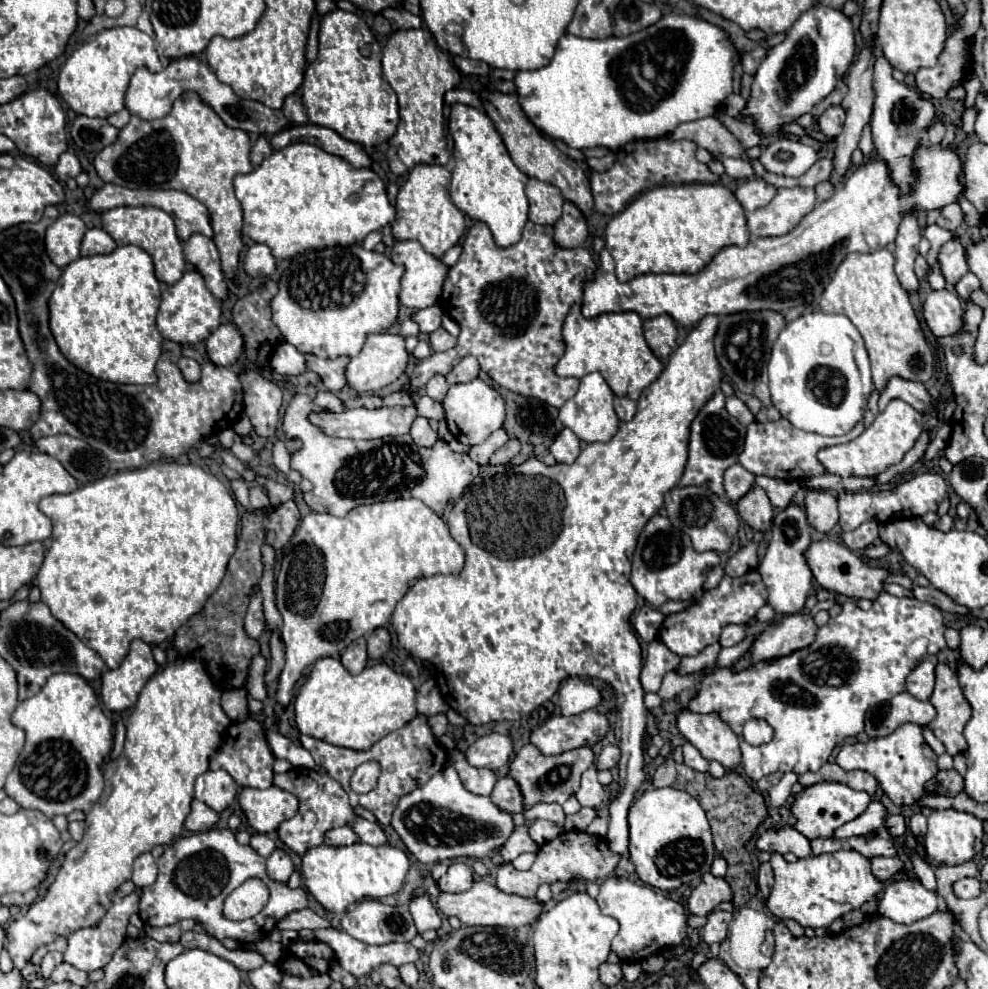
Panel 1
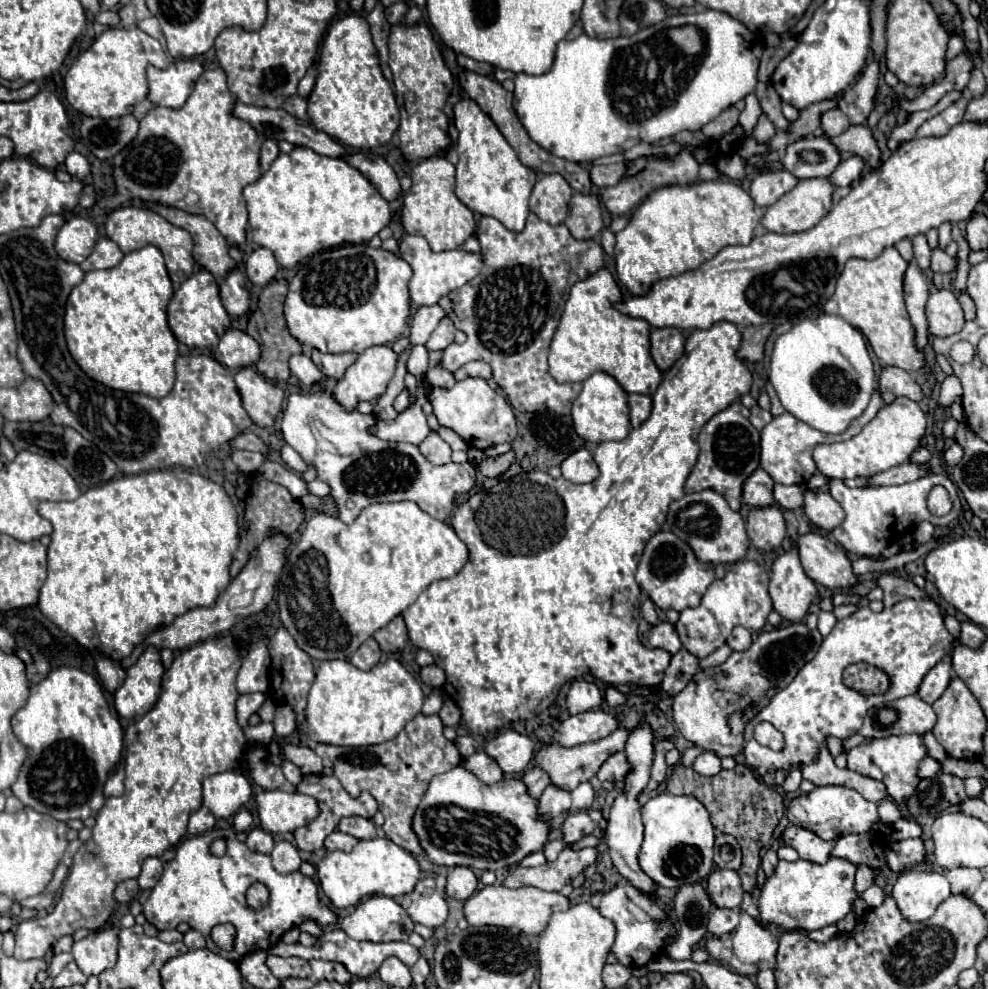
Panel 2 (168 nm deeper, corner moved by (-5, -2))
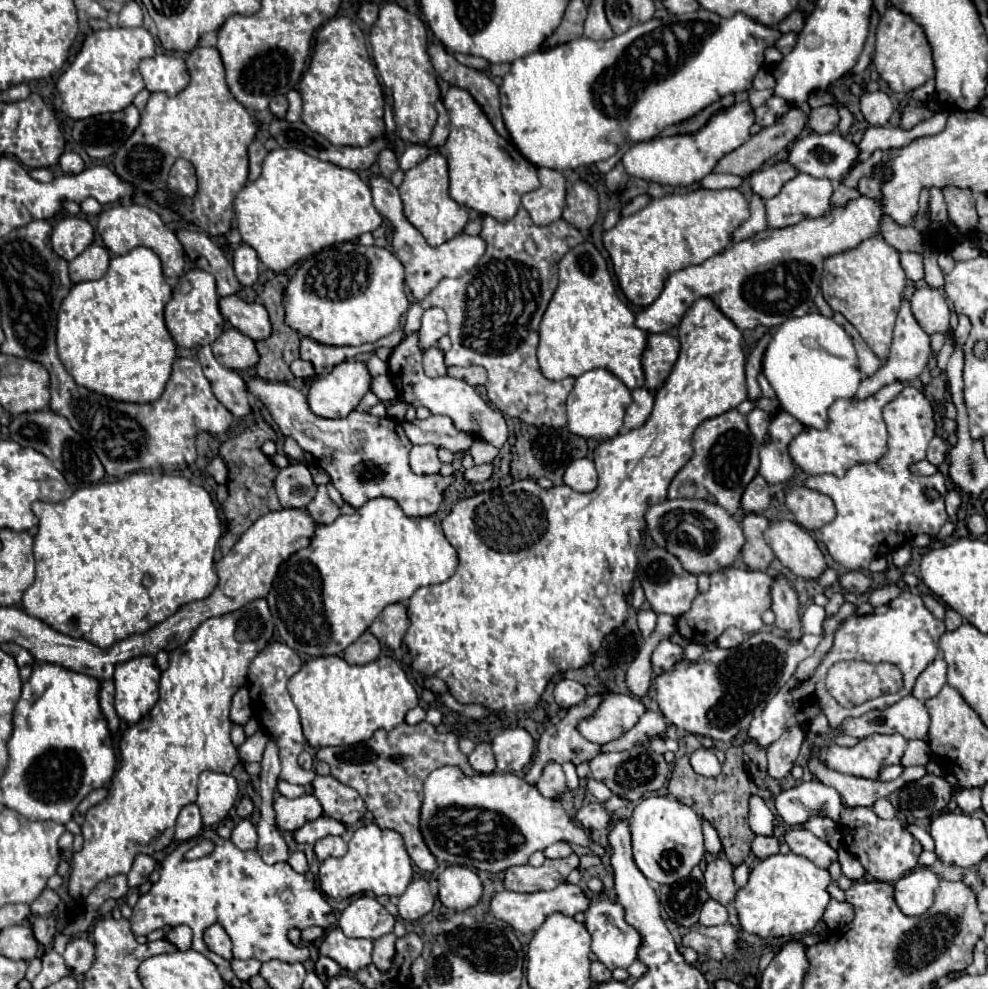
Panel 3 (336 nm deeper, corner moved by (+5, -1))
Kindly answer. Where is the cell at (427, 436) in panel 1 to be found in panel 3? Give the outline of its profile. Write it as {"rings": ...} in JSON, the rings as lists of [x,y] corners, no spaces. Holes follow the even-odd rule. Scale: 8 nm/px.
{"rings":[[[412,446],[410,450],[410,466],[414,474],[436,474],[440,472],[438,448],[436,446]]]}

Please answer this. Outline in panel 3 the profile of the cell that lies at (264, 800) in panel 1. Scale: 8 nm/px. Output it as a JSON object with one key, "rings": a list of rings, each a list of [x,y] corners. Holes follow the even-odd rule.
{"rings":[[[312,794],[298,796],[298,798],[276,796],[274,812],[276,812],[276,826],[280,830],[298,830],[306,822],[312,822],[318,816],[322,816],[322,806]]]}

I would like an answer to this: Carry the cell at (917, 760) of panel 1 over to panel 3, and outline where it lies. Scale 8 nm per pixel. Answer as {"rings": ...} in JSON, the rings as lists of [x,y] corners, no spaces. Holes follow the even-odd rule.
{"rings":[[[872,734],[852,748],[830,744],[826,764],[844,774],[878,780],[880,770],[890,764],[900,764],[906,744],[900,734]]]}

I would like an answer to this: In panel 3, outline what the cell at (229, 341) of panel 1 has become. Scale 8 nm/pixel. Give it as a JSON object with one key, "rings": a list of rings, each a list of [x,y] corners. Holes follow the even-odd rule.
{"rings":[[[230,328],[222,332],[216,342],[212,344],[214,358],[232,370],[246,370],[258,362],[258,352],[254,346],[254,340],[246,334]]]}

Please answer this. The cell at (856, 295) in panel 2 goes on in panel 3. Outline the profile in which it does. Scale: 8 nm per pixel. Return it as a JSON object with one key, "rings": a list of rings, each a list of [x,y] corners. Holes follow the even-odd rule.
{"rings":[[[882,236],[868,238],[858,248],[830,256],[824,262],[824,300],[830,304],[834,312],[840,312],[860,332],[864,342],[880,360],[886,360],[890,354],[892,330],[904,286],[906,274],[900,266],[898,252],[890,244],[886,244]]]}

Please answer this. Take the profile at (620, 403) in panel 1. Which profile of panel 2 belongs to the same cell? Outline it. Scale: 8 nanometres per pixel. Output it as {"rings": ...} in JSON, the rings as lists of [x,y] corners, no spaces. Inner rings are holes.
{"rings":[[[630,395],[628,405],[632,427],[640,427],[652,413],[652,399],[648,395]]]}

